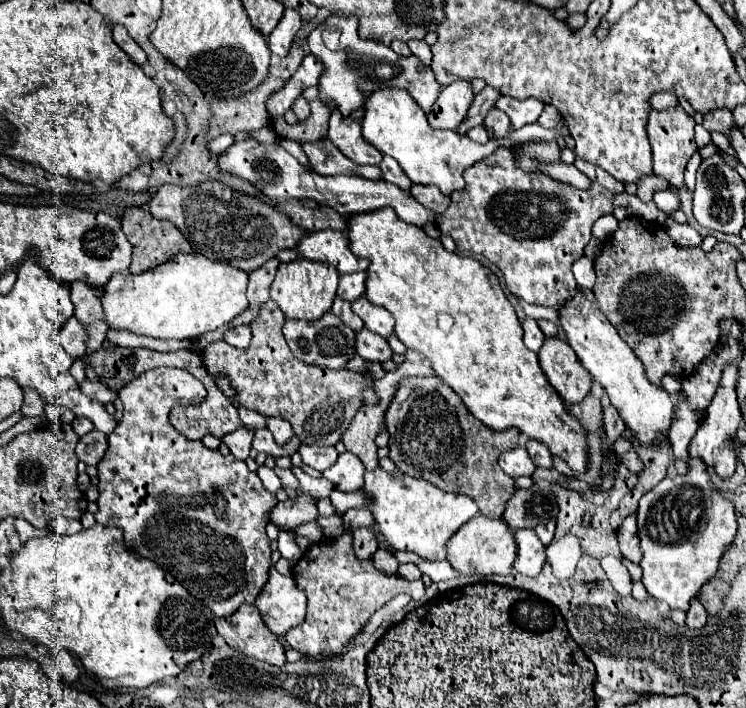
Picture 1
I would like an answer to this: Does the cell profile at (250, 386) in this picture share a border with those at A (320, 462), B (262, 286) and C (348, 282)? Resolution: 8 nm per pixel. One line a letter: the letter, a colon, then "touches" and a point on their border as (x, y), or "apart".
A: touches (317, 444)
B: touches (259, 311)
C: apart

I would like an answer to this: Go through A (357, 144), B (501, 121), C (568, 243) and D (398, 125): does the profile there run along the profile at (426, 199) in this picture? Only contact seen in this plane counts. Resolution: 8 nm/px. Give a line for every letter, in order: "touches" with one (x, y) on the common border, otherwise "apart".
A: apart
B: apart
C: touches (447, 207)
D: touches (433, 186)

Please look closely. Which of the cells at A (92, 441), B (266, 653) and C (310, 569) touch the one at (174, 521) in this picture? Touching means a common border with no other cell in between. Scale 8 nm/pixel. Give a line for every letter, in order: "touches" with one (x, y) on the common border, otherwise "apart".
A: touches (104, 450)
B: touches (234, 610)
C: apart

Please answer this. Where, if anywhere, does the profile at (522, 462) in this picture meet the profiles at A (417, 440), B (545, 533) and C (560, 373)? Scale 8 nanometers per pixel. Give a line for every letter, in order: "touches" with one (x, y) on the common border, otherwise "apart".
A: touches (501, 467)
B: apart
C: apart

